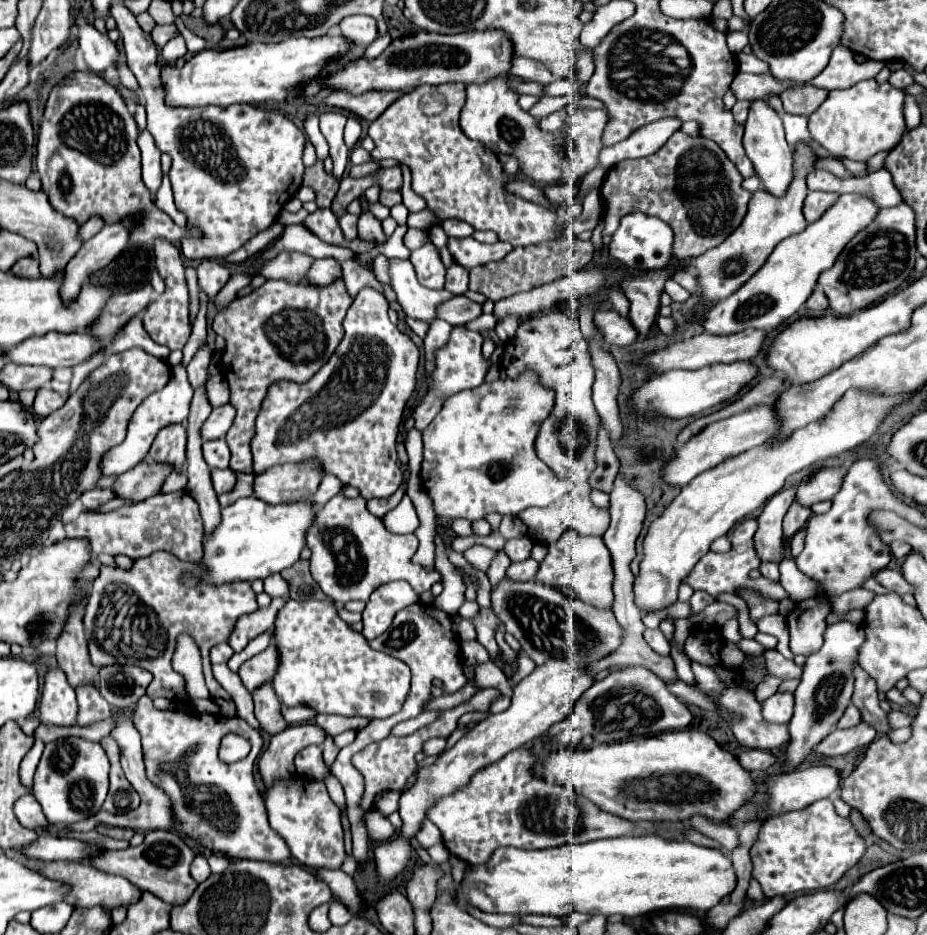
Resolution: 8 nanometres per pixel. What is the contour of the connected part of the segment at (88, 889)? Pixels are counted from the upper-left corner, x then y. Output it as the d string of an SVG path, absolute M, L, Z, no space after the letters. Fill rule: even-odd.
M6 850L6 854L8 858L16 858L16 860L22 860L26 866L32 866L32 870L40 870L42 874L48 874L48 878L60 878L60 882L72 882L72 894L64 898L72 906L88 906L88 908L92 906L108 906L108 908L128 906L128 904L134 904L142 894L142 890L130 884L126 878L106 874L84 862L48 862L48 866L44 866L44 862L32 862L30 858L24 858L24 854L20 854L18 850Z

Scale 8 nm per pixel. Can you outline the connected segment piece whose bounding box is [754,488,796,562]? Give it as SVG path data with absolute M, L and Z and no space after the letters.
M796 488L780 490L764 504L762 514L758 516L758 530L754 534L754 546L760 562L782 562L786 552L782 518L792 504L794 494Z

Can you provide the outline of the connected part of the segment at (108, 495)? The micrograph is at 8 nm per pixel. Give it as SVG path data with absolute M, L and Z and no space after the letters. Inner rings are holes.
M92 488L92 490L86 490L82 496L80 496L80 502L86 510L92 510L92 508L98 508L100 504L108 502L114 498L114 492L112 490L104 490L104 488Z

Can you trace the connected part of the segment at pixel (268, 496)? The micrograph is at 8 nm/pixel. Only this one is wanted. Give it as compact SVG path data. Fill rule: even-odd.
M316 462L280 464L272 466L254 478L254 498L268 504L304 502L308 500L322 480Z

